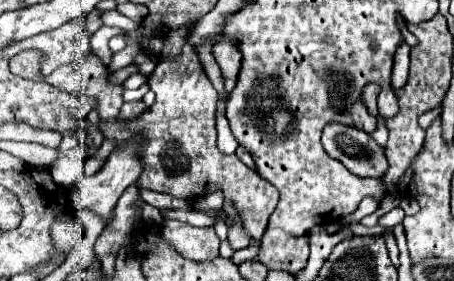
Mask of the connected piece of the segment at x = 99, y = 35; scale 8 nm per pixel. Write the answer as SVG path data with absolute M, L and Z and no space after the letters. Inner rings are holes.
M101 26L93 36L91 36L91 50L95 56L101 58L101 62L107 66L111 62L113 52L109 50L109 38L121 34L119 28L109 28L109 26Z

